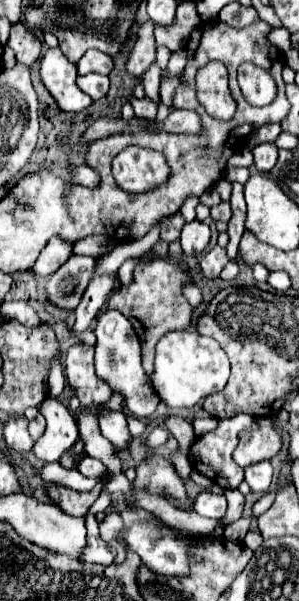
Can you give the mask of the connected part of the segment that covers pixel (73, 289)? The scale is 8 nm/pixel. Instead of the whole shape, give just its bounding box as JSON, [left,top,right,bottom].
[45,256,99,310]

